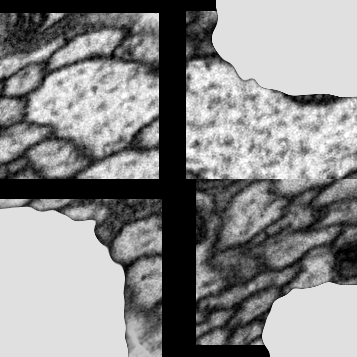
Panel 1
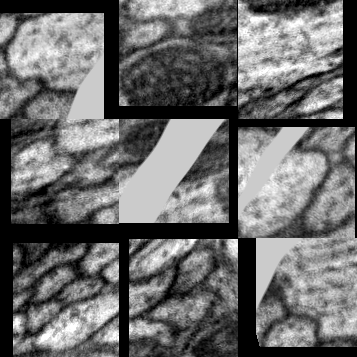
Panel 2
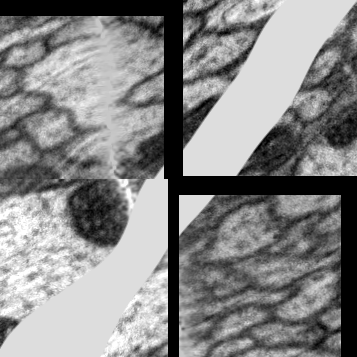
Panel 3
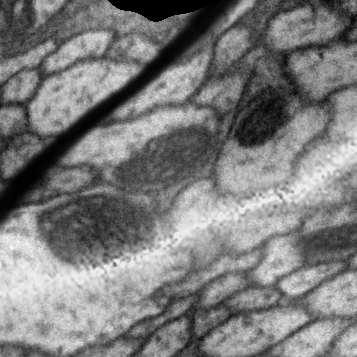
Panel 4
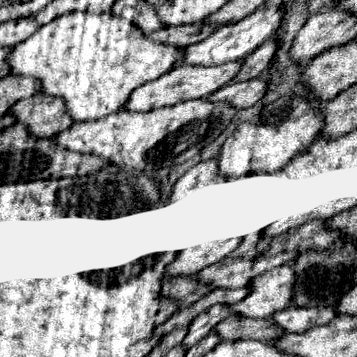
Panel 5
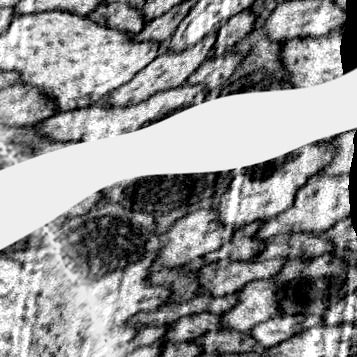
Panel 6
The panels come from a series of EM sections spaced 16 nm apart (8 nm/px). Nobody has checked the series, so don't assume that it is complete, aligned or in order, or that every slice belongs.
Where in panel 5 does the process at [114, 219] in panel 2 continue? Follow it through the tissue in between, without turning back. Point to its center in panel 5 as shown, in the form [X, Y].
[269, 292]

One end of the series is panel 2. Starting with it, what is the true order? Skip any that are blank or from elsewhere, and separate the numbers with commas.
2, 4, 6, 1, 3, 5

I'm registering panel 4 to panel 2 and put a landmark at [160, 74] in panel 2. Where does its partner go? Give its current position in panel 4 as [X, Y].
[86, 221]

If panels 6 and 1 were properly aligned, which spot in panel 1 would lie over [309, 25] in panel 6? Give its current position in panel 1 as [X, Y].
[155, 242]

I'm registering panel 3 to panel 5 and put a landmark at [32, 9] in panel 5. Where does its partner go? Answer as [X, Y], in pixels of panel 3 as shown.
[42, 34]

